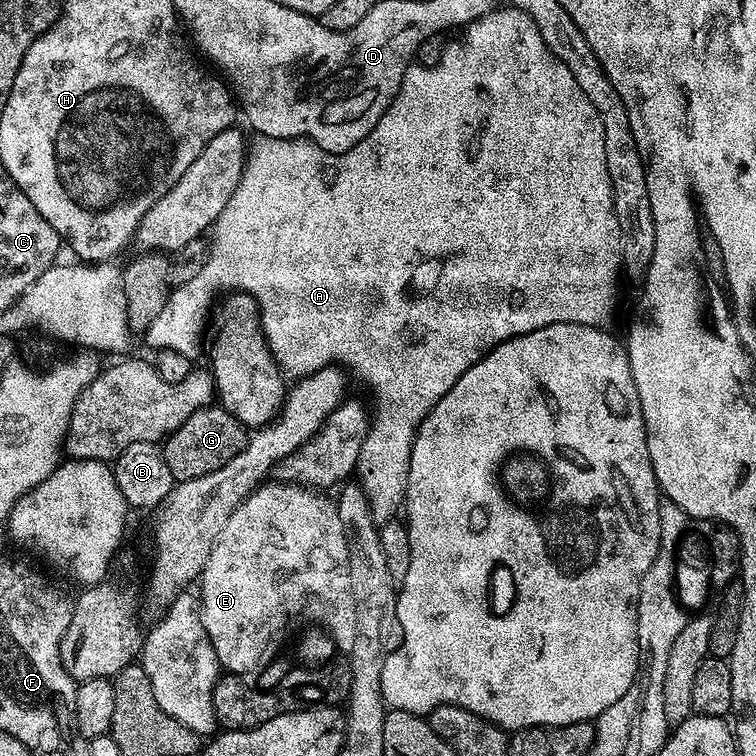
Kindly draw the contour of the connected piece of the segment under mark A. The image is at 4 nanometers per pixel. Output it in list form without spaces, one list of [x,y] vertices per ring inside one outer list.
[[[504,6],[502,9],[499,7],[490,14],[478,18],[473,24],[467,25],[463,29],[462,35],[464,37],[461,40],[454,41],[453,44],[452,41],[445,43],[444,53],[437,64],[412,63],[402,78],[400,93],[390,102],[390,106],[386,110],[386,114],[382,114],[378,126],[374,126],[374,130],[370,130],[370,134],[366,134],[366,138],[362,138],[362,142],[358,142],[358,146],[354,146],[345,152],[335,153],[322,150],[322,146],[318,146],[307,138],[270,138],[269,136],[260,136],[256,138],[253,144],[251,141],[250,147],[246,152],[242,178],[238,182],[234,194],[230,194],[230,202],[226,202],[226,208],[222,210],[222,214],[218,214],[216,223],[210,229],[210,243],[207,245],[205,265],[202,266],[202,270],[190,282],[186,282],[180,287],[173,287],[169,291],[166,306],[162,306],[162,314],[158,314],[158,318],[154,318],[154,322],[150,322],[147,330],[149,337],[156,336],[156,342],[154,342],[156,348],[178,350],[178,354],[186,354],[193,358],[199,357],[200,335],[204,332],[204,319],[208,316],[208,307],[211,306],[212,299],[214,299],[214,304],[214,301],[221,294],[227,293],[229,290],[235,290],[244,292],[246,295],[256,299],[256,304],[260,307],[260,329],[264,332],[264,340],[267,342],[272,356],[279,364],[281,372],[292,378],[309,376],[329,366],[343,366],[349,373],[356,372],[357,378],[374,395],[381,398],[380,406],[376,412],[374,410],[374,415],[368,425],[368,433],[360,447],[360,458],[358,461],[358,475],[360,474],[358,483],[363,488],[366,498],[370,502],[370,510],[372,511],[372,516],[376,519],[377,525],[385,524],[387,520],[393,519],[399,513],[396,511],[399,508],[401,511],[405,507],[408,494],[408,475],[410,474],[410,454],[412,453],[412,443],[416,437],[416,431],[420,429],[420,423],[428,417],[428,411],[448,393],[450,386],[454,386],[454,382],[458,382],[458,378],[462,378],[462,374],[466,374],[466,370],[470,370],[470,366],[477,364],[487,352],[497,348],[503,340],[508,340],[512,336],[521,336],[530,330],[538,330],[542,326],[570,322],[571,324],[607,329],[609,327],[608,323],[612,320],[612,315],[616,312],[616,295],[620,292],[620,284],[616,279],[622,276],[624,243],[622,242],[622,230],[618,222],[618,214],[614,214],[614,198],[612,197],[612,187],[610,186],[610,174],[606,170],[606,142],[602,138],[602,118],[598,118],[598,110],[594,110],[594,102],[590,102],[590,98],[586,98],[582,86],[578,86],[578,82],[574,82],[574,74],[570,74],[568,67],[548,49],[546,42],[542,40],[542,34],[539,33],[538,26],[531,20],[530,14],[524,13],[521,9],[511,6]]]

